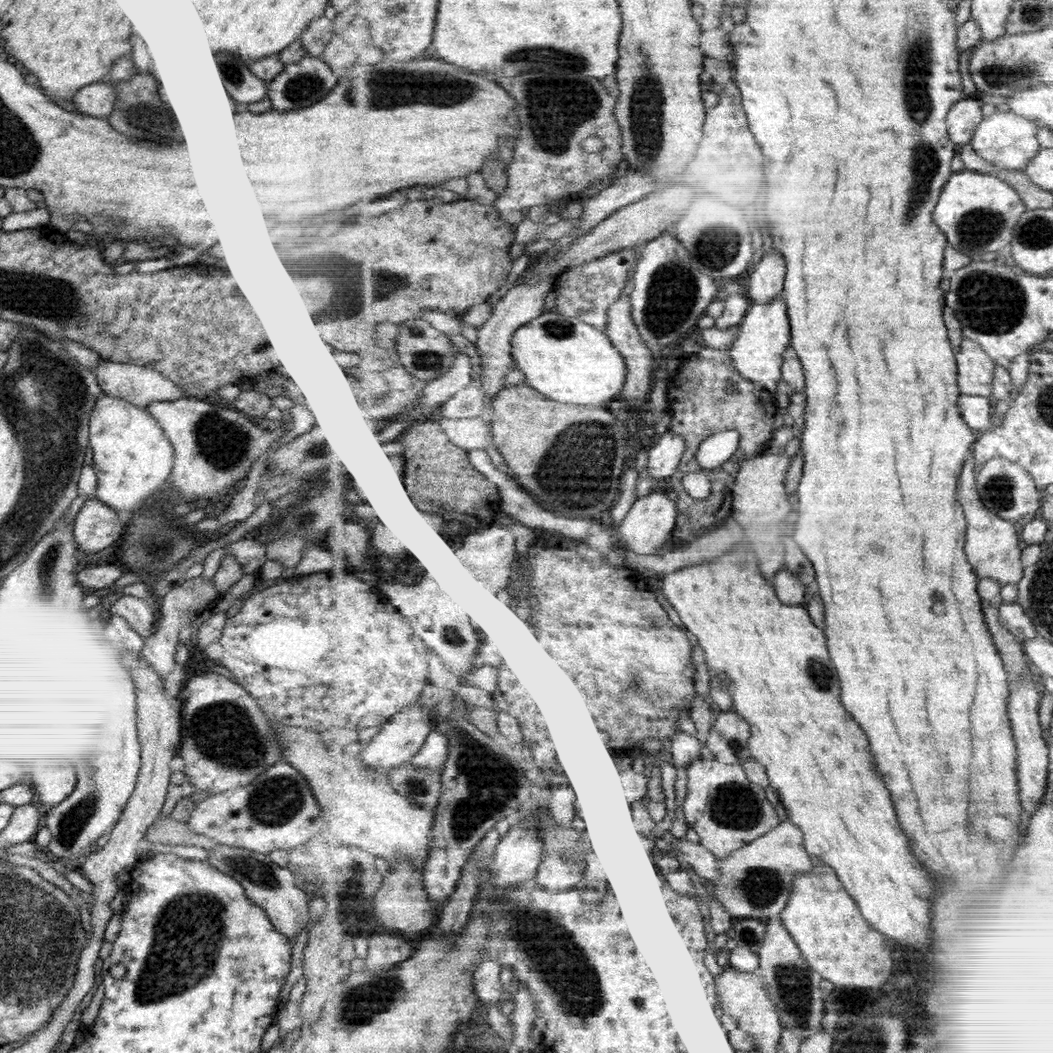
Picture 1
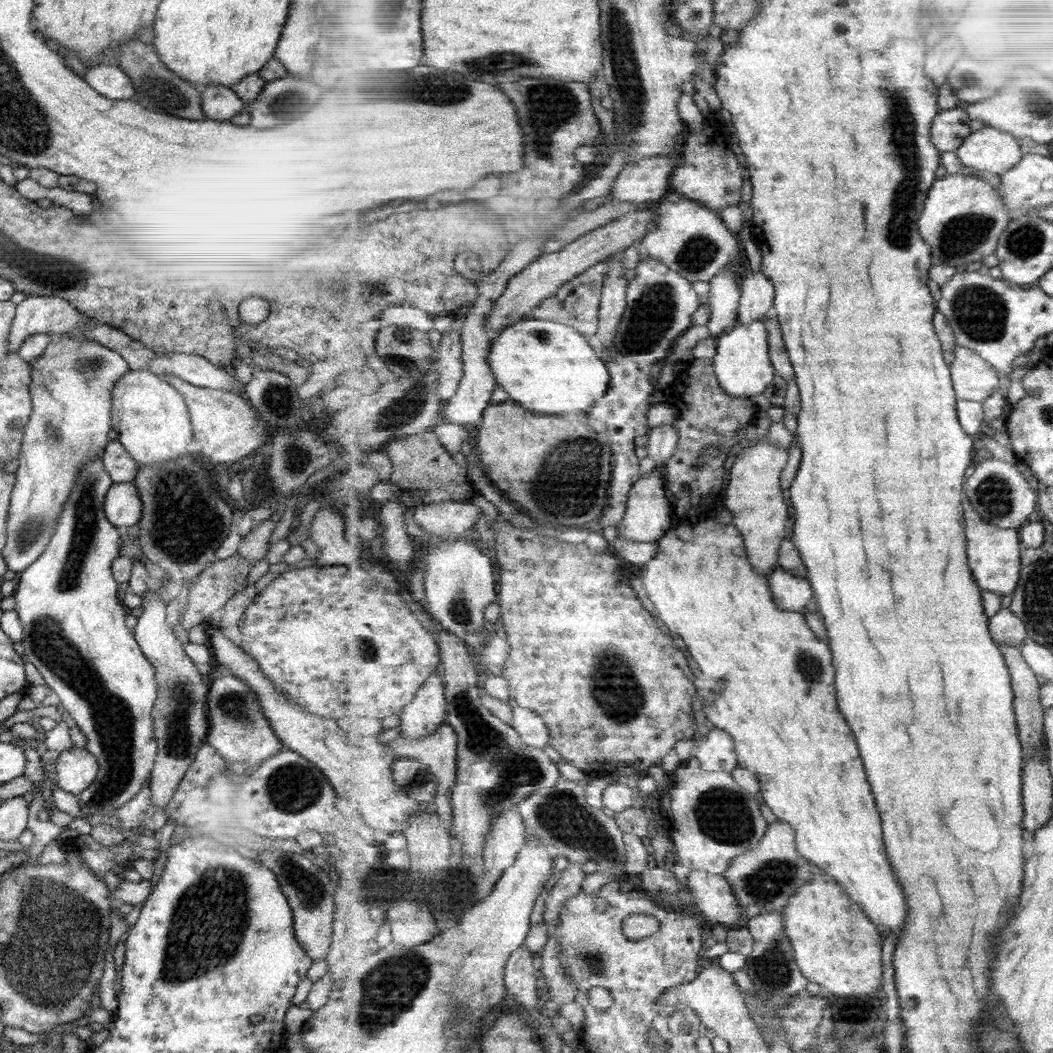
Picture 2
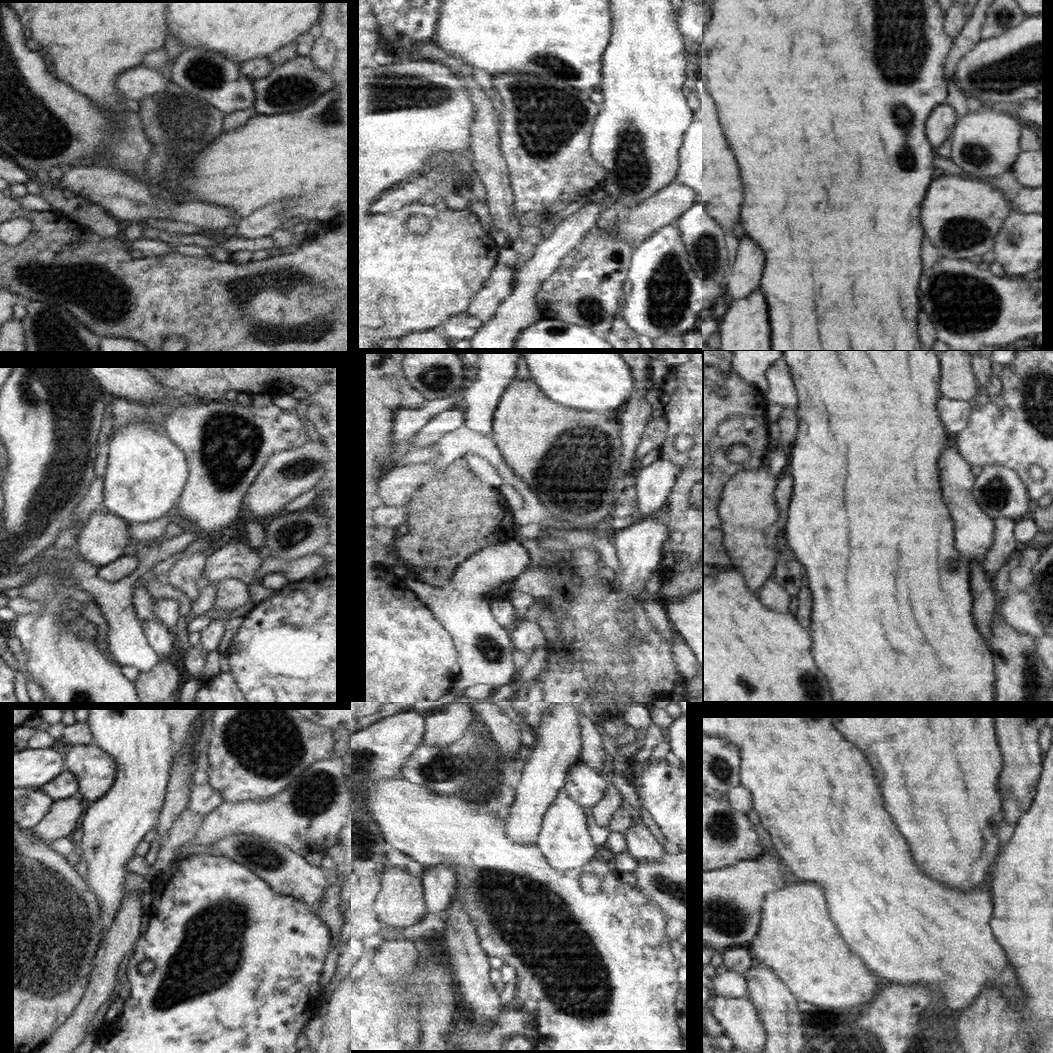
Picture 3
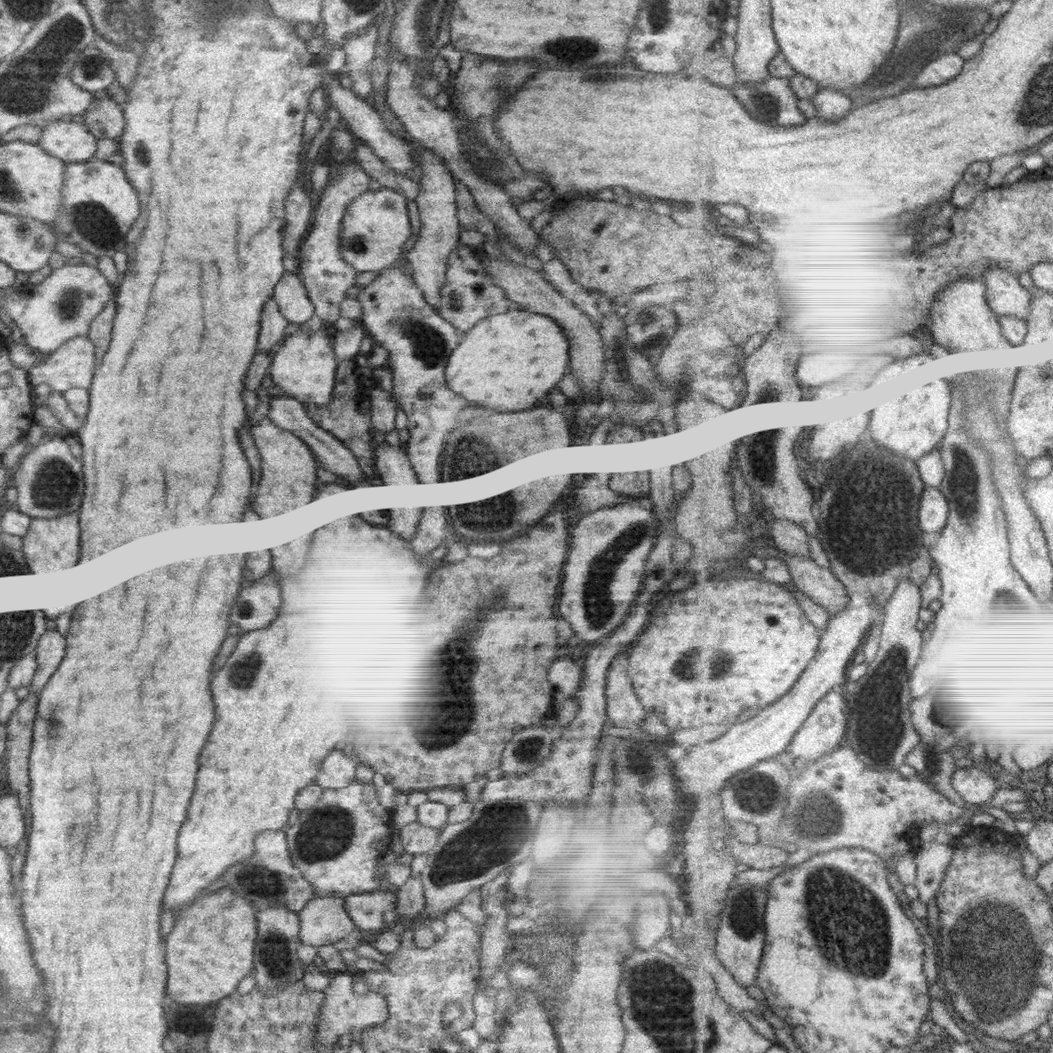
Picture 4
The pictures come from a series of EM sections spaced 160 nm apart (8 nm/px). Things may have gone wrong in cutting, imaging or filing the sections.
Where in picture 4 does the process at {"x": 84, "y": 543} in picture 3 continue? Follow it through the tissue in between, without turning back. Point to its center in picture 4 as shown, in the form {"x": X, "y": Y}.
{"x": 933, "y": 509}

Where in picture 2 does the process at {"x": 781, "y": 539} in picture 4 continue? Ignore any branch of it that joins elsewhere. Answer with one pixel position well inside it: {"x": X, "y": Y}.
{"x": 253, "y": 546}

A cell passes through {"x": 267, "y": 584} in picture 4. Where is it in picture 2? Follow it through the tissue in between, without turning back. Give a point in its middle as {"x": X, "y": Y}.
{"x": 794, "y": 593}

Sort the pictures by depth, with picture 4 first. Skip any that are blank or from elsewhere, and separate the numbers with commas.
4, 2, 1, 3

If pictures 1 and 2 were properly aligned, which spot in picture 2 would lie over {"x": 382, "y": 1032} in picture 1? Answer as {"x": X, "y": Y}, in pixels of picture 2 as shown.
{"x": 406, "y": 1019}

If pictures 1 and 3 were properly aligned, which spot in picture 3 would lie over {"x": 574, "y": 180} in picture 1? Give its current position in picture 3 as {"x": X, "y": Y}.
{"x": 567, "y": 184}

